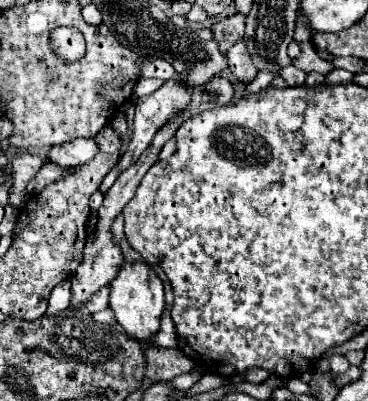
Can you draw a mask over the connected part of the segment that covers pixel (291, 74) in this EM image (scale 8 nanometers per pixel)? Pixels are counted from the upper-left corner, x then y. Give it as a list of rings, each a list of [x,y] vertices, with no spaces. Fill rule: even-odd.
[[[294,66],[282,68],[282,70],[280,70],[280,76],[284,78],[284,82],[286,82],[288,86],[300,86],[300,84],[304,84],[304,80],[306,80],[306,72],[302,72],[302,70],[294,68]]]

